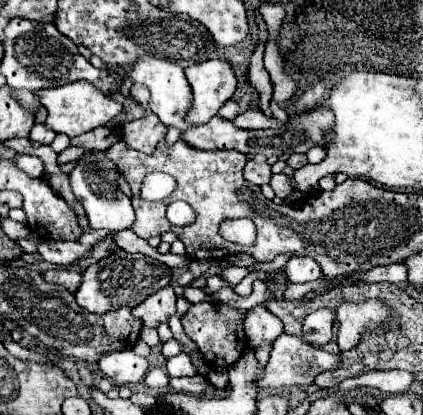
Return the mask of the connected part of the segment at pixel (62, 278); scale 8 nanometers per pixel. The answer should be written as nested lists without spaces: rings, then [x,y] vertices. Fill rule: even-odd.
[[[57,268],[57,270],[49,270],[43,274],[45,282],[51,282],[51,284],[59,284],[63,286],[65,290],[69,290],[71,294],[79,288],[81,284],[81,274],[75,272],[75,270],[67,270],[67,268]]]

